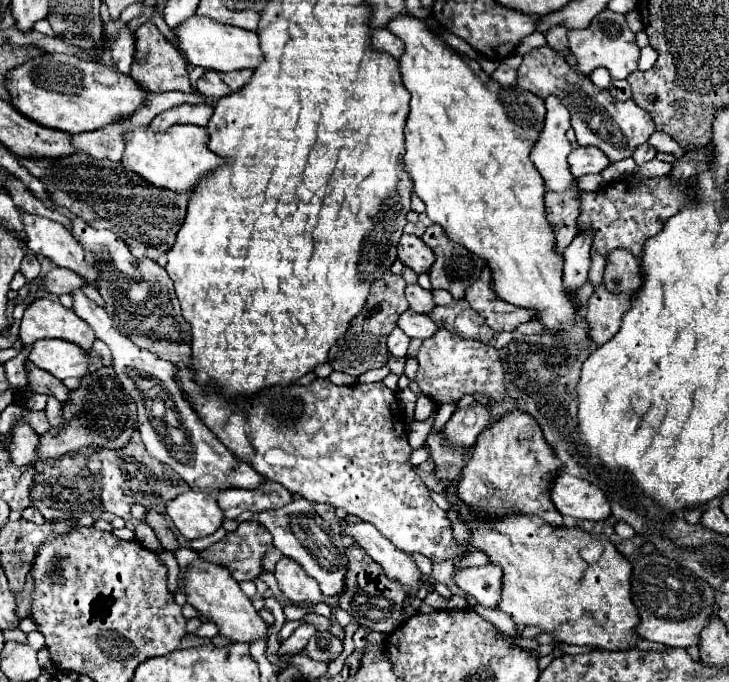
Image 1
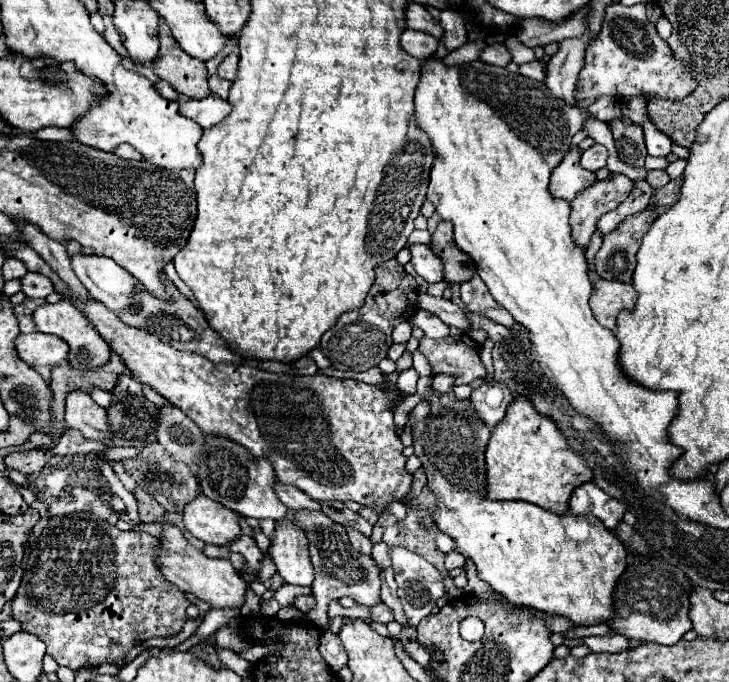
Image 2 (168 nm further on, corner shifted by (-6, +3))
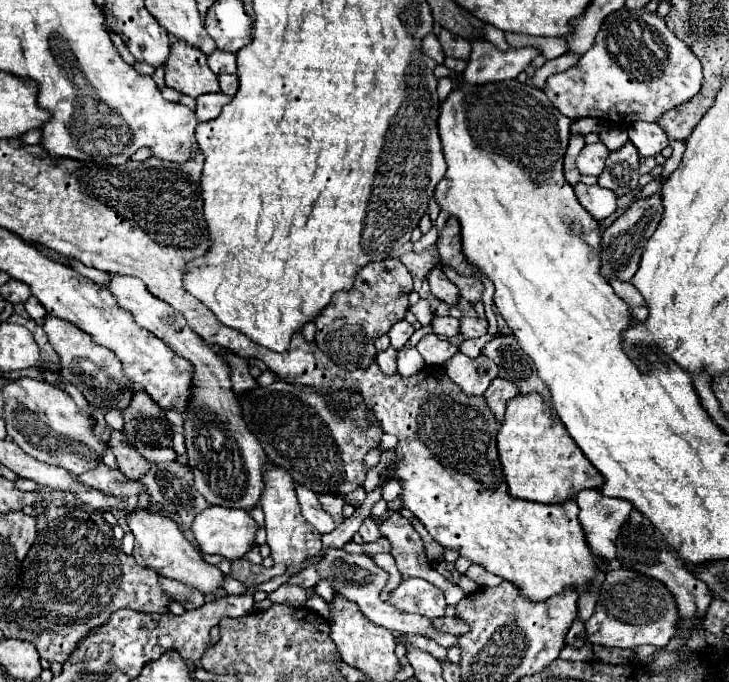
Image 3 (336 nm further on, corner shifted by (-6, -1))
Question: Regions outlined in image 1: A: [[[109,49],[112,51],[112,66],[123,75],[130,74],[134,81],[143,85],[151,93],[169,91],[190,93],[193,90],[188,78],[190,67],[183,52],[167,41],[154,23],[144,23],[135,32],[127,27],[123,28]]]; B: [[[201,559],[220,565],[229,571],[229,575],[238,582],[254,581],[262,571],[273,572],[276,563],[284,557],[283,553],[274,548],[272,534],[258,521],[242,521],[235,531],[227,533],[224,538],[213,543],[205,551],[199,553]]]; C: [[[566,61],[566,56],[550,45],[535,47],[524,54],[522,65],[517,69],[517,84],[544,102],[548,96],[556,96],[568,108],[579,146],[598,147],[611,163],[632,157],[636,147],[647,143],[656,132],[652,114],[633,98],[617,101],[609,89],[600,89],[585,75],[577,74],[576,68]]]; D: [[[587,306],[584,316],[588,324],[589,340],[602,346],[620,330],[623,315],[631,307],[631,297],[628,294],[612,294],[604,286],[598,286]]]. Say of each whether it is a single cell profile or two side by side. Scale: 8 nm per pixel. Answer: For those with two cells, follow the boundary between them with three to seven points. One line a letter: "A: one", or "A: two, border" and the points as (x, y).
A: two, border (133, 32), (134, 51), (129, 73)
B: two, border (275, 548), (270, 550), (261, 560), (261, 566), (265, 570)
C: one
D: one

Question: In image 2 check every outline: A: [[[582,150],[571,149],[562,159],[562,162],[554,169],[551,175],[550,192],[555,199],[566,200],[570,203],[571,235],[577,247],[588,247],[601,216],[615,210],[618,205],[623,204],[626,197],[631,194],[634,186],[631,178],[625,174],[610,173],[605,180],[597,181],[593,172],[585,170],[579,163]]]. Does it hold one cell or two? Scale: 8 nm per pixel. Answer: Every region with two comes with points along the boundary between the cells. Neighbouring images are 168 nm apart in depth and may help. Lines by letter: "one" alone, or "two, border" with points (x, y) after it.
A: two, border (597, 181), (582, 189), (571, 202)

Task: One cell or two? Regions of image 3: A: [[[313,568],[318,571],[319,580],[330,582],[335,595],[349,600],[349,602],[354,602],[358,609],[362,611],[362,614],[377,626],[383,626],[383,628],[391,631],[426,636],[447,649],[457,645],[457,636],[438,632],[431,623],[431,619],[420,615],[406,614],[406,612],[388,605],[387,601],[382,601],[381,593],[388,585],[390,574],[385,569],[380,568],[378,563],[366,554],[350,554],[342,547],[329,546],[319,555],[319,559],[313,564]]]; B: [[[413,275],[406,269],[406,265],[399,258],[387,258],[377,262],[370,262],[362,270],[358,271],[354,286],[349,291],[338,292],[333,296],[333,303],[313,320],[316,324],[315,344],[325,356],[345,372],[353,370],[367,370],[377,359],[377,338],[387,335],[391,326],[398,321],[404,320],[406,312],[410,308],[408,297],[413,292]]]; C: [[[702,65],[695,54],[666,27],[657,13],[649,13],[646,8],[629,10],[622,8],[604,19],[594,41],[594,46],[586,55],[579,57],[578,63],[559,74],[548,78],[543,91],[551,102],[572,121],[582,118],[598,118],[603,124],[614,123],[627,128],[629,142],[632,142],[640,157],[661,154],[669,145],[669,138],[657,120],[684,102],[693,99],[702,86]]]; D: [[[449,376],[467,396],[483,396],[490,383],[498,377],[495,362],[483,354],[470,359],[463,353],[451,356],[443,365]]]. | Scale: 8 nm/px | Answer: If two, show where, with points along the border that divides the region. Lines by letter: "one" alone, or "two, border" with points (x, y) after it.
A: one
B: one
C: two, border (656, 123), (639, 120), (630, 123), (626, 127)
D: one

